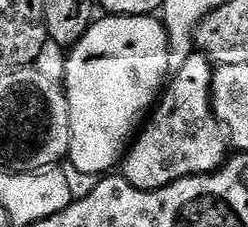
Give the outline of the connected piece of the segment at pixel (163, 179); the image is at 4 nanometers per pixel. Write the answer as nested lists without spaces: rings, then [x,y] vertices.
[[[193,51],[184,66],[171,74],[158,104],[124,154],[122,176],[131,185],[154,191],[178,179],[215,173],[224,166],[230,156],[230,142],[212,110],[213,72],[213,62]]]

